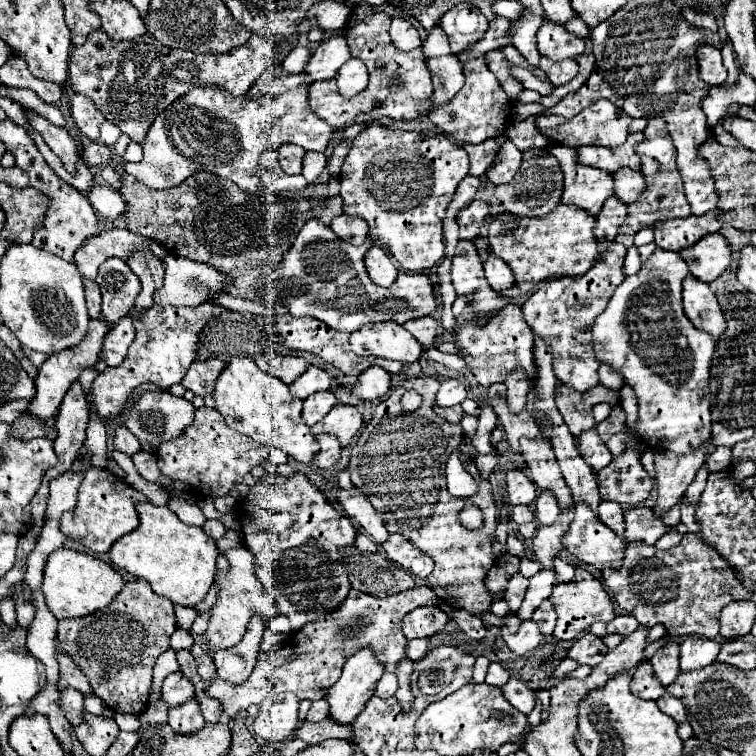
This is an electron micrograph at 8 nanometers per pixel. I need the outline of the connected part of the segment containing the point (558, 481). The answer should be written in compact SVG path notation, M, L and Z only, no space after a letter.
M542 436L534 440L522 438L520 450L522 450L524 462L528 464L530 478L534 480L534 484L540 490L550 490L558 500L560 510L572 510L574 498L560 474L560 466L558 466L558 460L554 458L552 446L546 446L546 442L542 442Z

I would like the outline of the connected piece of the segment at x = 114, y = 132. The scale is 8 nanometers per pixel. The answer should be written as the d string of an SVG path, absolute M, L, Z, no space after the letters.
M104 122L104 124L102 124L102 128L100 128L100 140L102 140L104 144L112 146L112 144L118 140L118 136L120 136L120 128L118 128L118 126L114 126L114 124L110 124L110 122Z

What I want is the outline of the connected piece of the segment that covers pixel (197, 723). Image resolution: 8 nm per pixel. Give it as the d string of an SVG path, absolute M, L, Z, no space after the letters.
M192 698L192 702L186 702L178 708L170 708L168 710L168 724L176 734L196 734L198 730L204 728L204 718L198 710L198 702L196 698Z

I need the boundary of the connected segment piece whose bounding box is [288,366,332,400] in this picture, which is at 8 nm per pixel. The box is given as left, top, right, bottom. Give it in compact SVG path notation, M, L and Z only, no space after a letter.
M310 366L294 384L288 386L290 392L300 398L306 400L310 394L314 392L326 392L332 388L332 378L328 376L328 372L324 372L318 366Z

